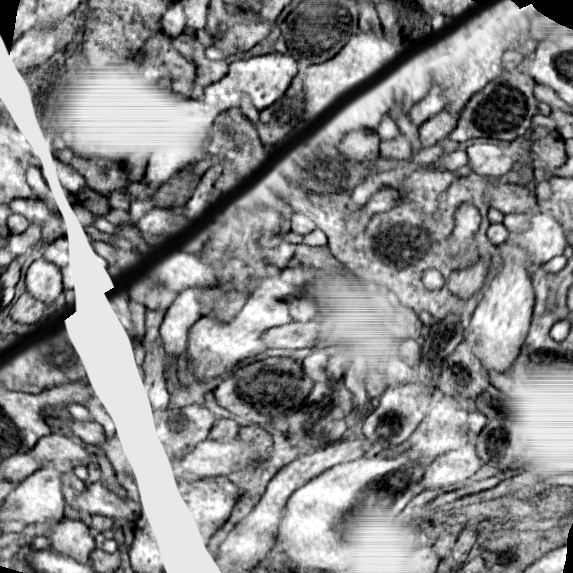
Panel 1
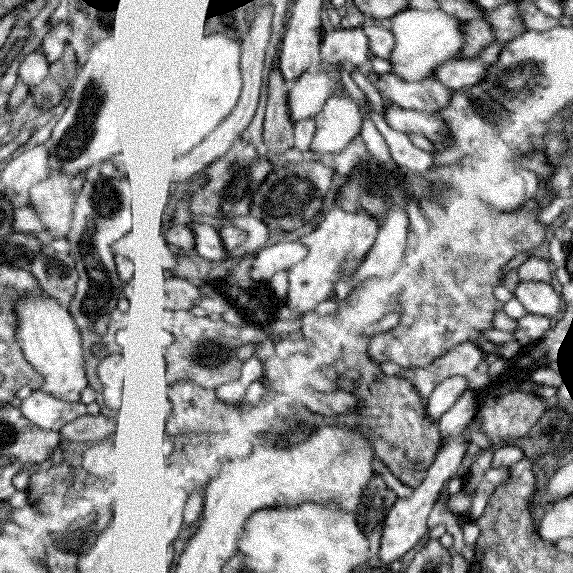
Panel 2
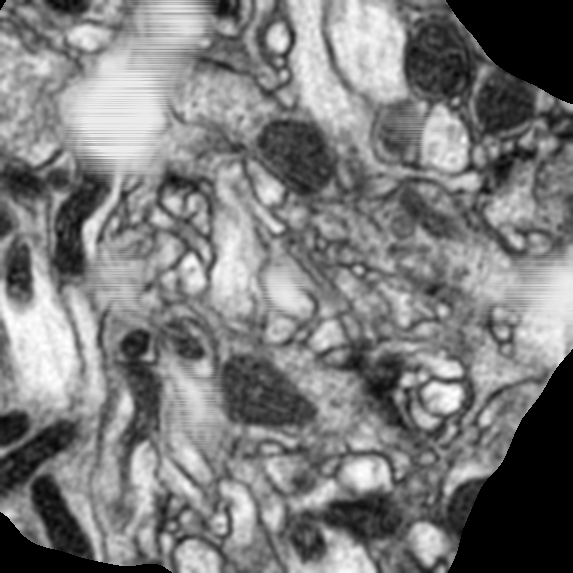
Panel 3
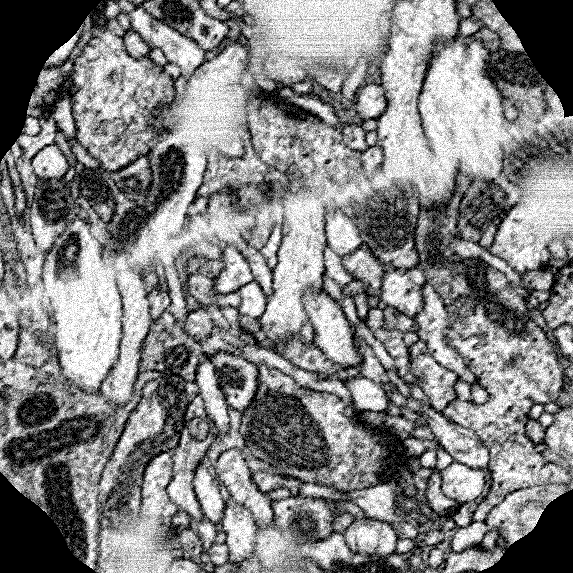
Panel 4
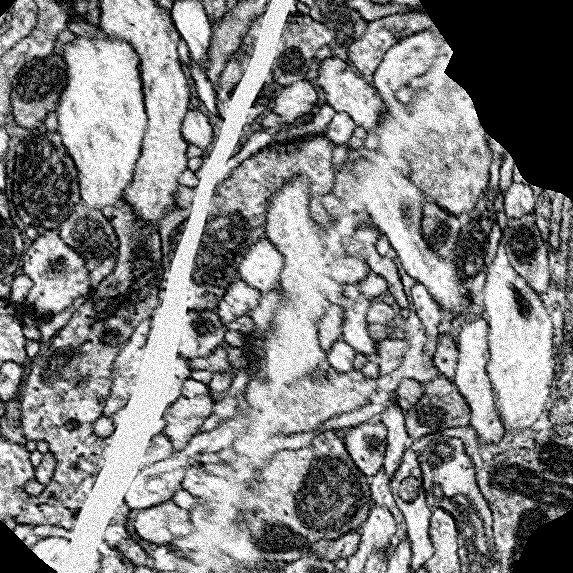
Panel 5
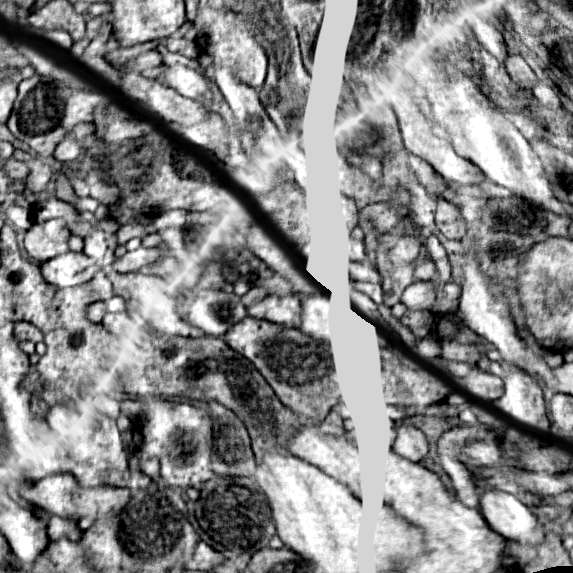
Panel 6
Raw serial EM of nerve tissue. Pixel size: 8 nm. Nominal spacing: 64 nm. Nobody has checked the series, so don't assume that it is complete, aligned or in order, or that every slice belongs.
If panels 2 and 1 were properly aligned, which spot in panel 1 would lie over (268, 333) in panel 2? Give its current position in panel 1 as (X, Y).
(332, 257)

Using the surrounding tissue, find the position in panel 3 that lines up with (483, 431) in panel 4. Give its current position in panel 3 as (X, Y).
(449, 342)

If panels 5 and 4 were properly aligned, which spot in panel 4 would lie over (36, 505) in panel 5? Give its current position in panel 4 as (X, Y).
(547, 464)

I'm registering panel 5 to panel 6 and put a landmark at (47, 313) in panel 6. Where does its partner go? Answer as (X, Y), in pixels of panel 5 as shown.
(71, 466)

